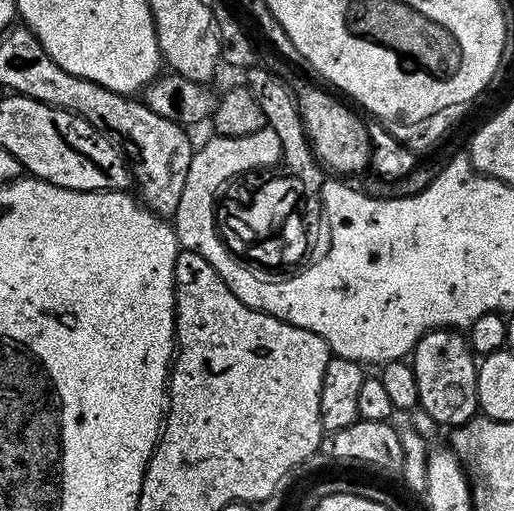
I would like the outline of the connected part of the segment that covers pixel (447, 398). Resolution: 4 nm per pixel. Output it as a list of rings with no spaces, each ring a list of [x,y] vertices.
[[[433,328],[431,332],[424,333],[420,342],[416,342],[412,363],[418,408],[426,411],[436,423],[443,424],[446,430],[453,430],[479,415],[478,364],[469,339],[461,331]]]

